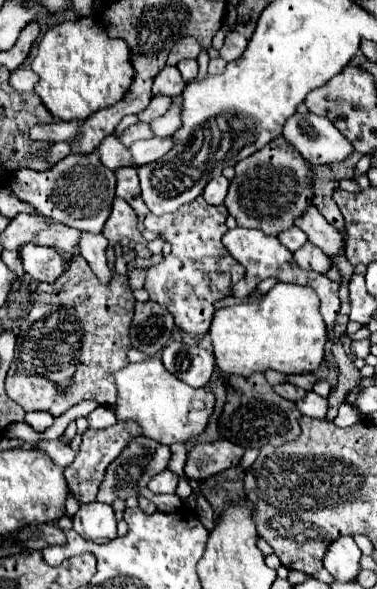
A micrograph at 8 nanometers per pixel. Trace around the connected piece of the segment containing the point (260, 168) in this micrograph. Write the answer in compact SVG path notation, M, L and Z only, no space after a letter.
M282 136L274 138L274 142L268 142L246 160L240 160L234 166L234 172L236 174L230 180L224 204L228 214L234 216L242 228L254 228L264 234L278 236L282 230L292 228L296 218L300 218L312 204L314 174L310 172L310 166L306 166L306 162L302 162L302 158L298 158L290 146L286 146Z

